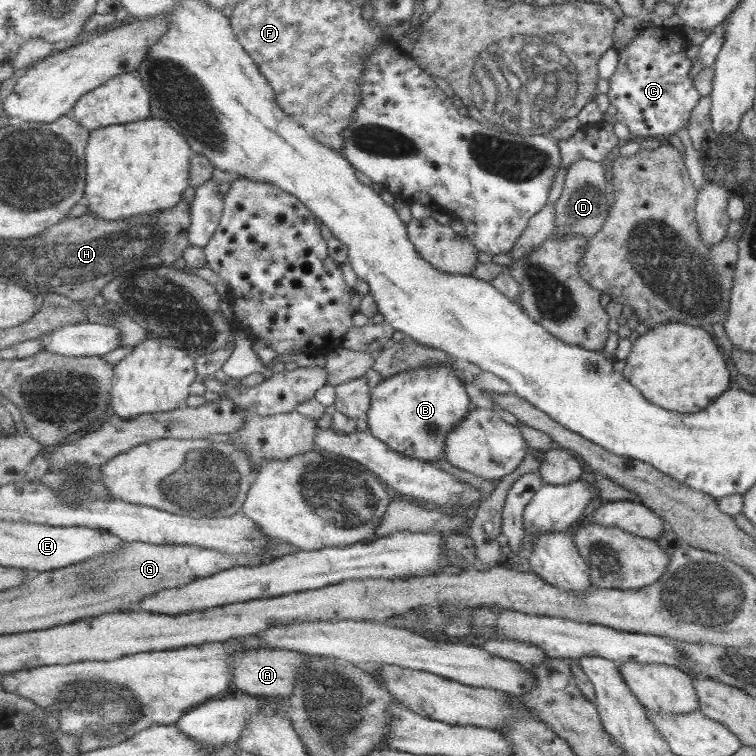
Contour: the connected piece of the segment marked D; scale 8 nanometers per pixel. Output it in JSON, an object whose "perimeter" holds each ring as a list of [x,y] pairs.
{"perimeter":[[[582,159],[568,169],[565,187],[560,199],[556,202],[557,221],[555,236],[572,232],[574,235],[595,237],[603,229],[602,224],[607,220],[608,200],[606,200],[606,178],[604,168],[598,162]]]}

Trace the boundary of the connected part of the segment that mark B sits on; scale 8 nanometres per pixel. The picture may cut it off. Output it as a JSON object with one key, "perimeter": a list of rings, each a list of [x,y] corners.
{"perimeter":[[[448,365],[425,367],[384,378],[373,389],[372,408],[368,414],[370,431],[380,440],[387,442],[388,446],[394,450],[412,458],[436,464],[437,460],[447,456],[447,440],[450,433],[471,413],[474,407],[472,395],[472,389],[464,384],[464,379],[460,379],[460,375],[454,371],[454,367],[448,367]]]}

